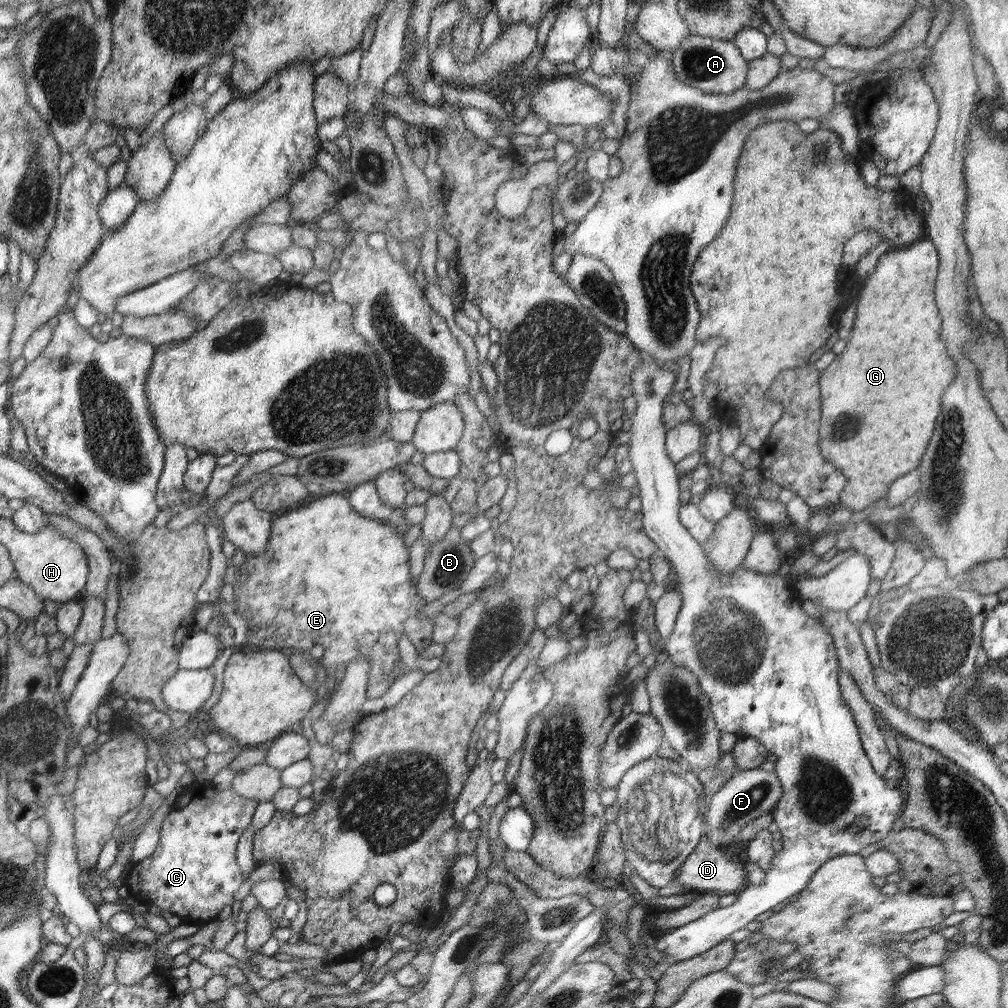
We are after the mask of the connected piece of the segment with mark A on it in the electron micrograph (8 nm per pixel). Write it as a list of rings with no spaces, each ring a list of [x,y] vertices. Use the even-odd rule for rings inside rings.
[[[698,34],[687,36],[680,42],[680,47],[671,52],[669,61],[678,80],[706,94],[732,94],[745,86],[749,69],[749,61],[741,56],[734,42]]]

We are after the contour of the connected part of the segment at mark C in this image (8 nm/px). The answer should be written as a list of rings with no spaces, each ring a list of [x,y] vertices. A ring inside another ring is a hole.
[[[195,783],[191,792],[179,794],[171,811],[165,816],[155,851],[148,858],[128,867],[125,877],[128,879],[126,887],[129,892],[138,893],[138,898],[148,900],[150,905],[157,906],[162,911],[166,910],[182,917],[184,923],[201,926],[208,924],[208,920],[214,922],[224,906],[228,906],[230,902],[234,903],[234,892],[242,886],[242,870],[236,864],[234,852],[244,832],[242,828],[246,828],[254,818],[256,805],[257,801],[238,796],[232,788],[206,788],[200,798]]]

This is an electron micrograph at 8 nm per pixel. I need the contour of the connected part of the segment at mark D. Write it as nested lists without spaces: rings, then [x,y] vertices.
[[[705,812],[703,822],[703,835],[692,854],[688,856],[686,862],[682,864],[680,869],[676,871],[676,882],[689,890],[697,890],[698,892],[716,891],[717,893],[740,894],[749,884],[747,879],[747,870],[744,864],[734,862],[724,852],[723,848],[713,845],[713,842],[706,834],[706,826],[708,826],[707,815]]]

